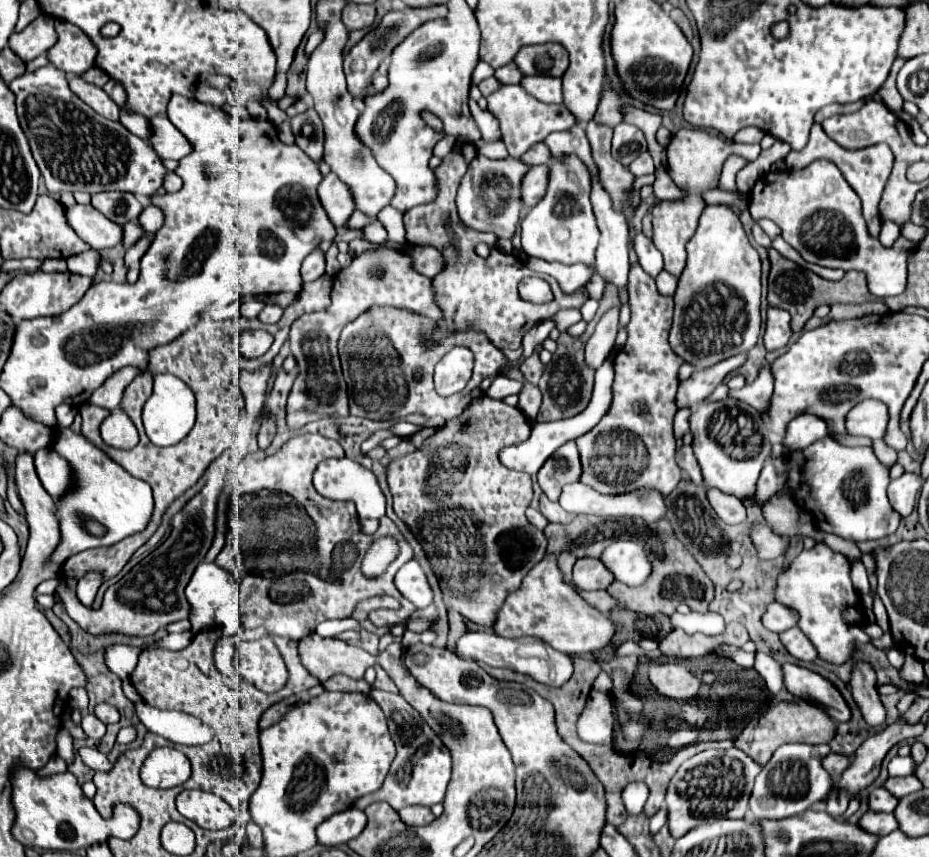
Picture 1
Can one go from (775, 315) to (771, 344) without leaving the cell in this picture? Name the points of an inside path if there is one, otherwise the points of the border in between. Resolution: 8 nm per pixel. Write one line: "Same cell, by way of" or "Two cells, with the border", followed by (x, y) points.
Same cell, by way of (774, 330)

